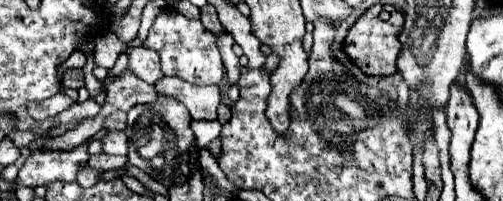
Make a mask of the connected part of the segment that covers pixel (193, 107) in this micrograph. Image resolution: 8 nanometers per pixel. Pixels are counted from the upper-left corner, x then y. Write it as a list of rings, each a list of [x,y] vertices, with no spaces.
[[[164,76],[158,80],[156,90],[160,94],[172,96],[186,106],[192,120],[216,120],[220,106],[220,90],[218,86],[194,86],[180,78]]]

